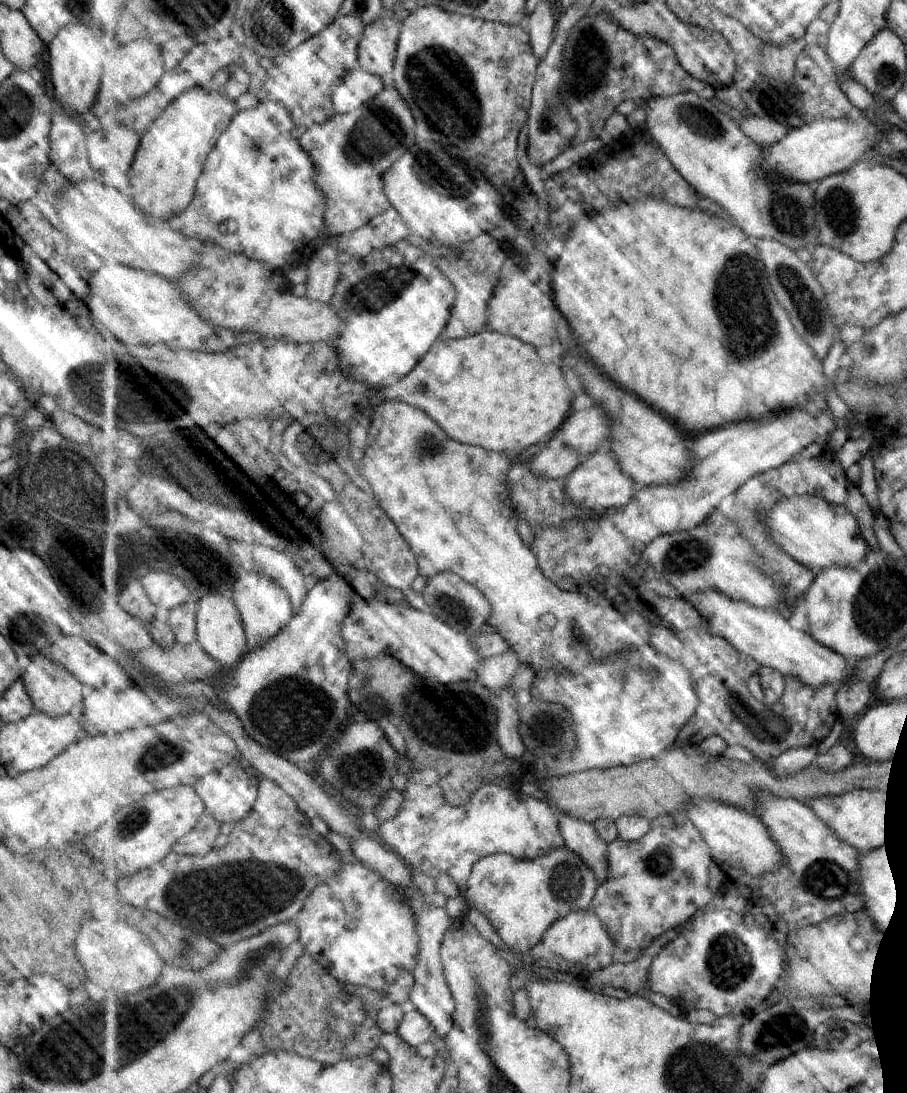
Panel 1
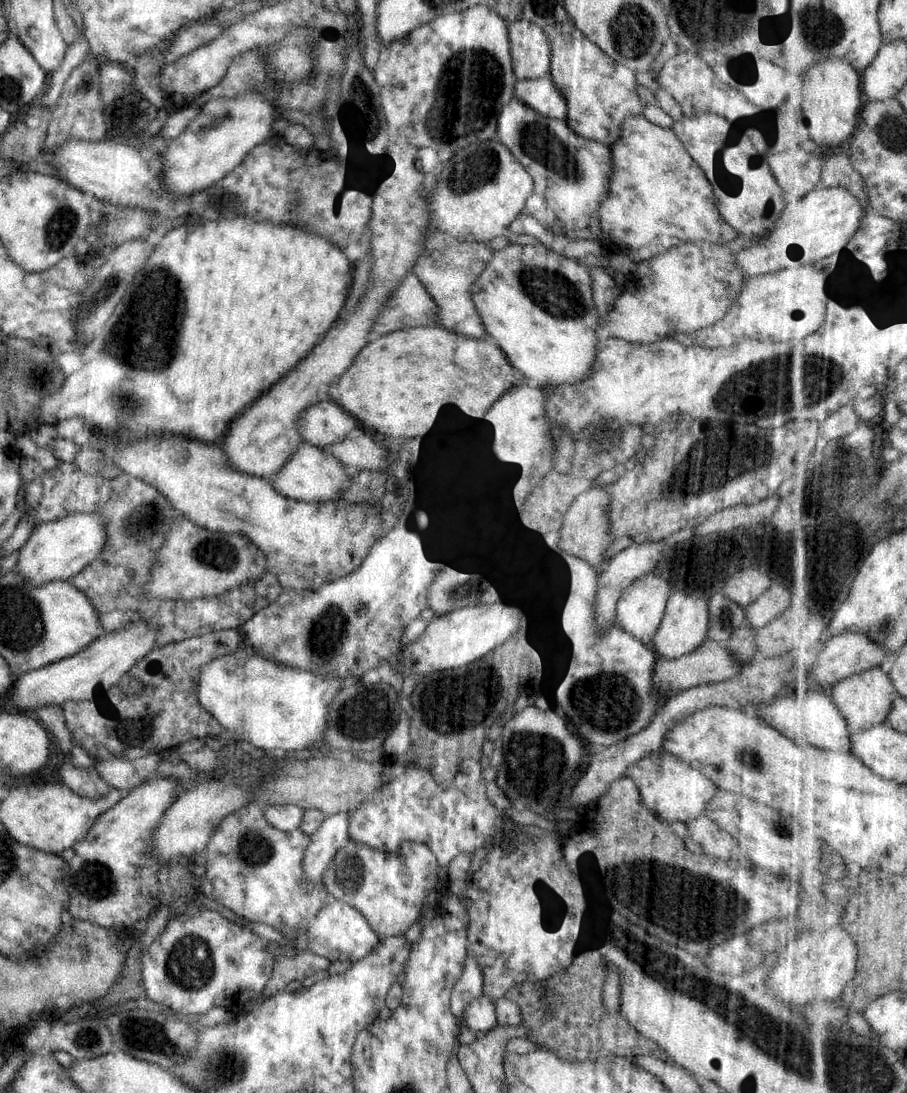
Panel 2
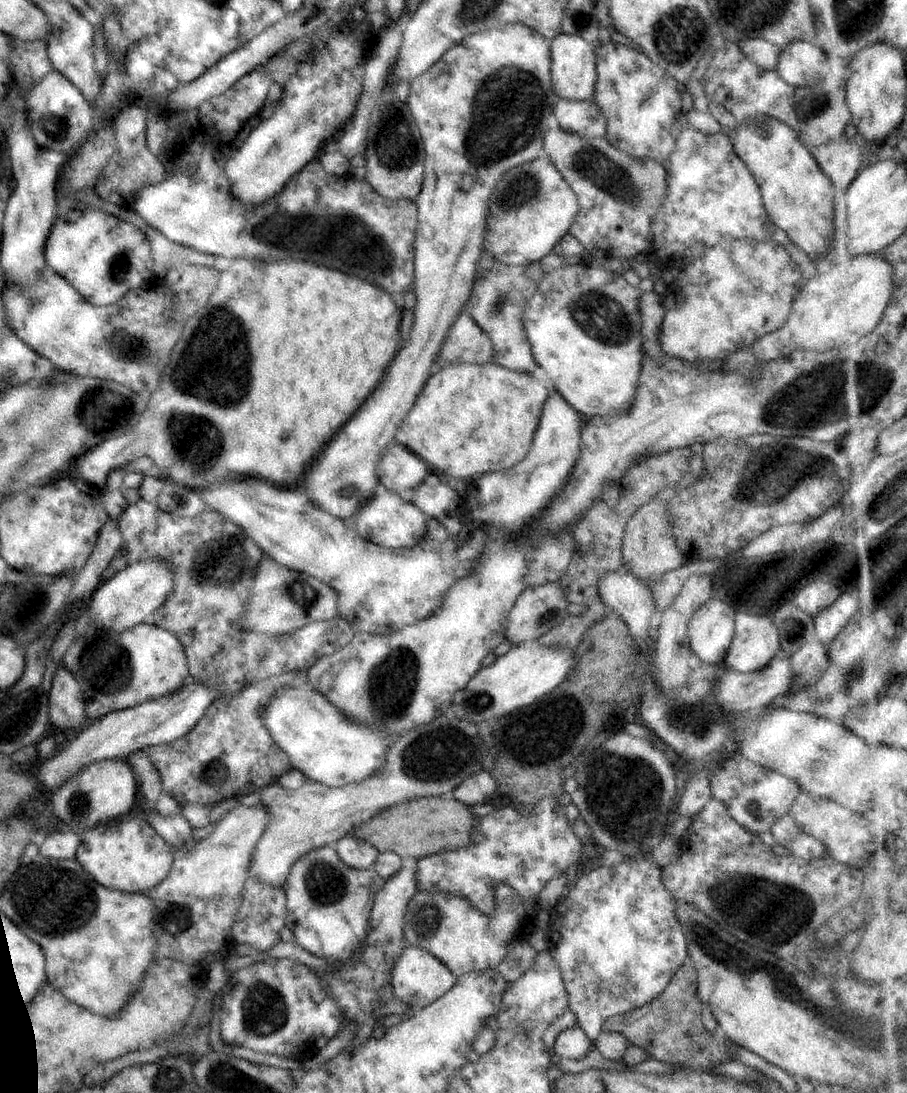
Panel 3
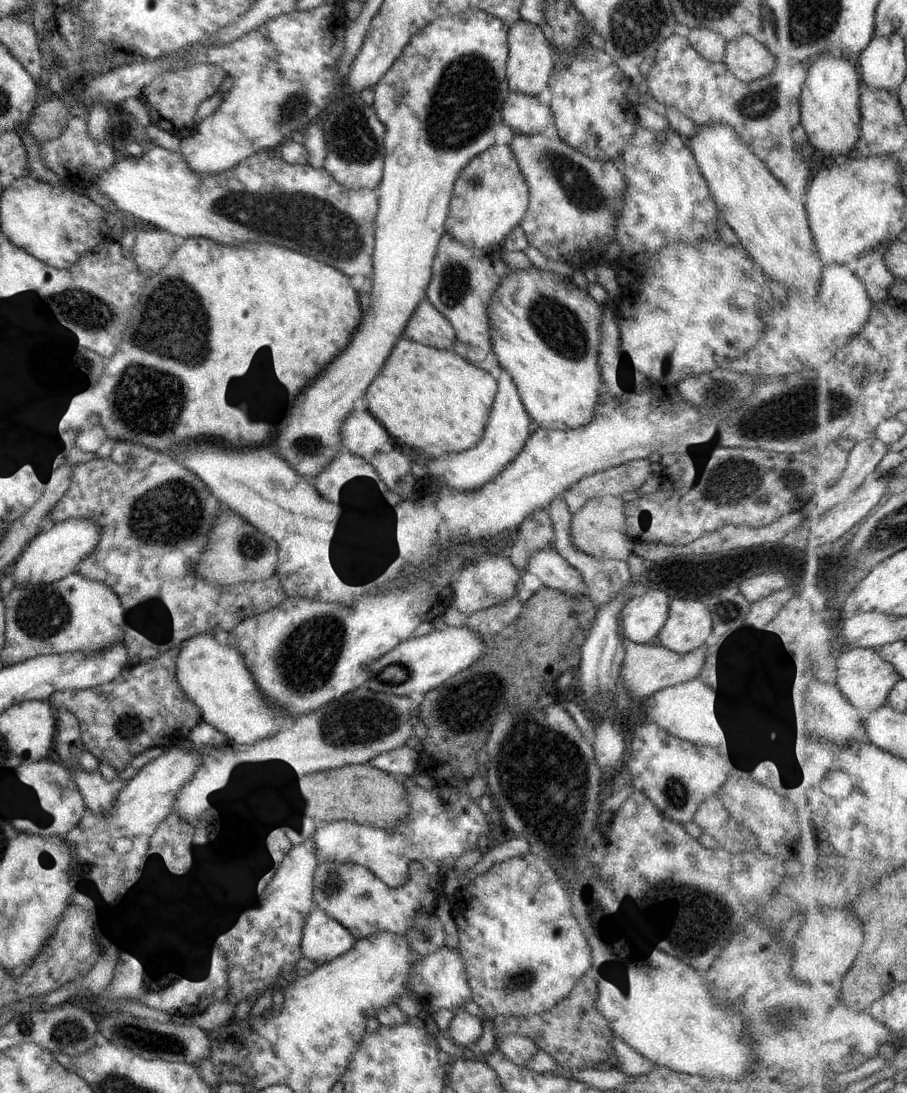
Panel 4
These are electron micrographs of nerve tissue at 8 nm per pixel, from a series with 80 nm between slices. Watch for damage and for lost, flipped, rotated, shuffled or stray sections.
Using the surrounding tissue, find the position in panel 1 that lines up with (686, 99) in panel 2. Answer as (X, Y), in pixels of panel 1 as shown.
(215, 86)

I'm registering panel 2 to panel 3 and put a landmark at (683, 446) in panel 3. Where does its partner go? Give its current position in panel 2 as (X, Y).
(639, 427)

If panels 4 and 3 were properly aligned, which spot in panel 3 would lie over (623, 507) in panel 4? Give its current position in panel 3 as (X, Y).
(674, 506)

